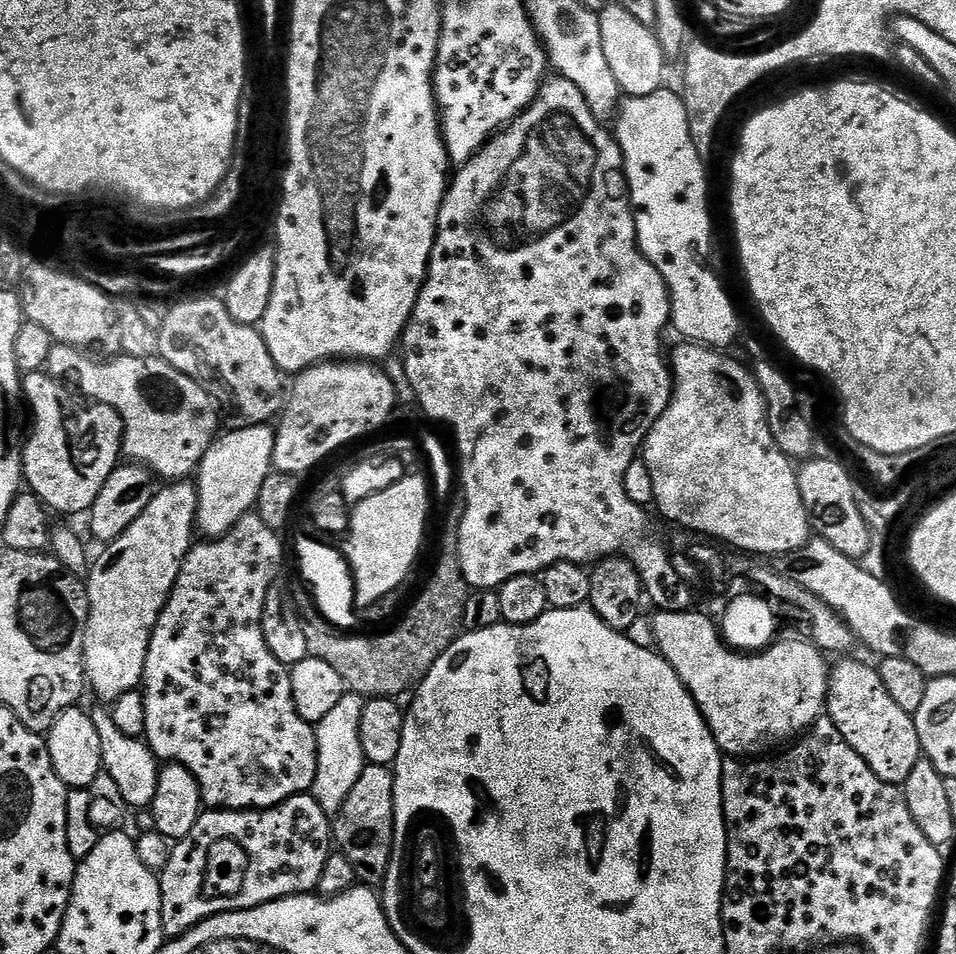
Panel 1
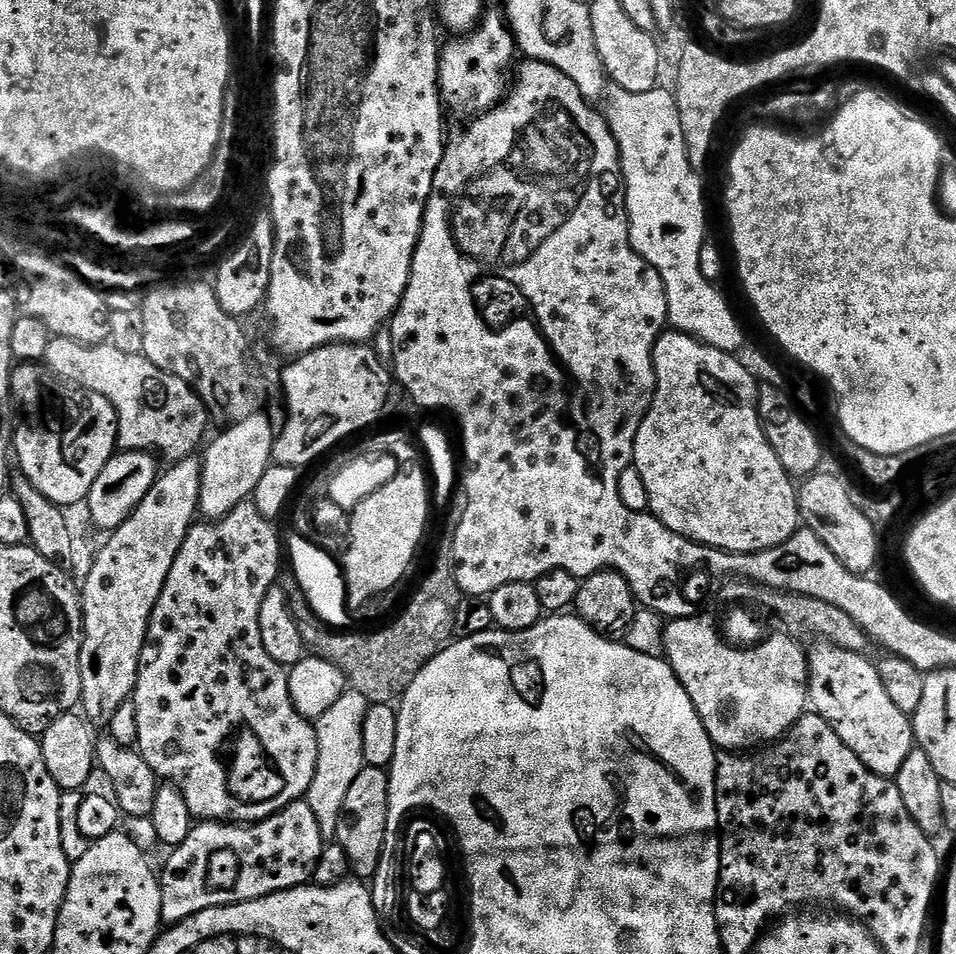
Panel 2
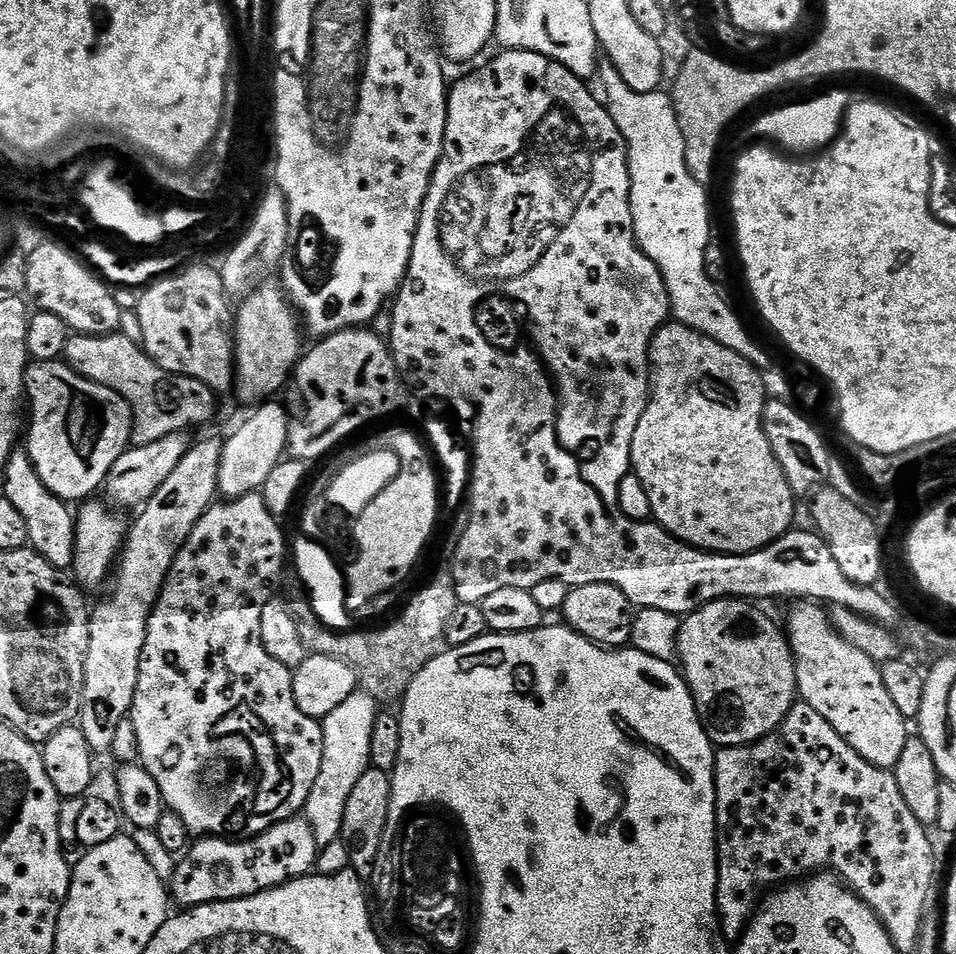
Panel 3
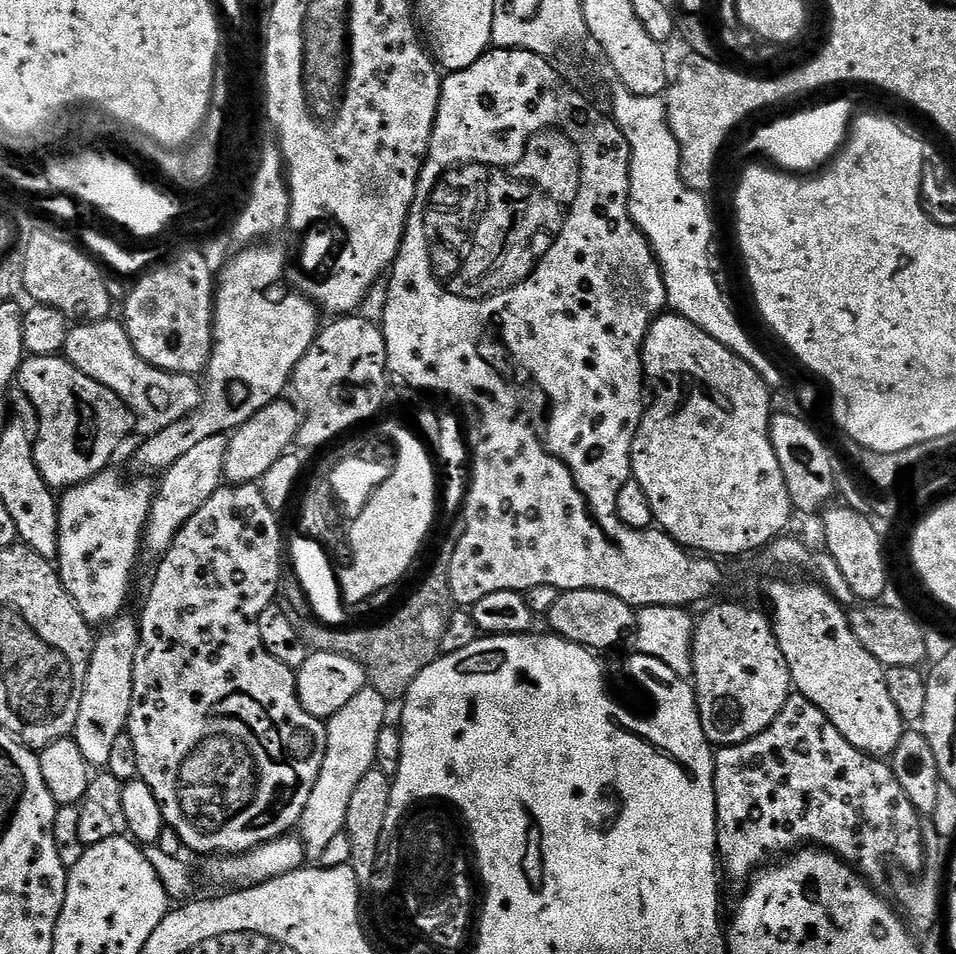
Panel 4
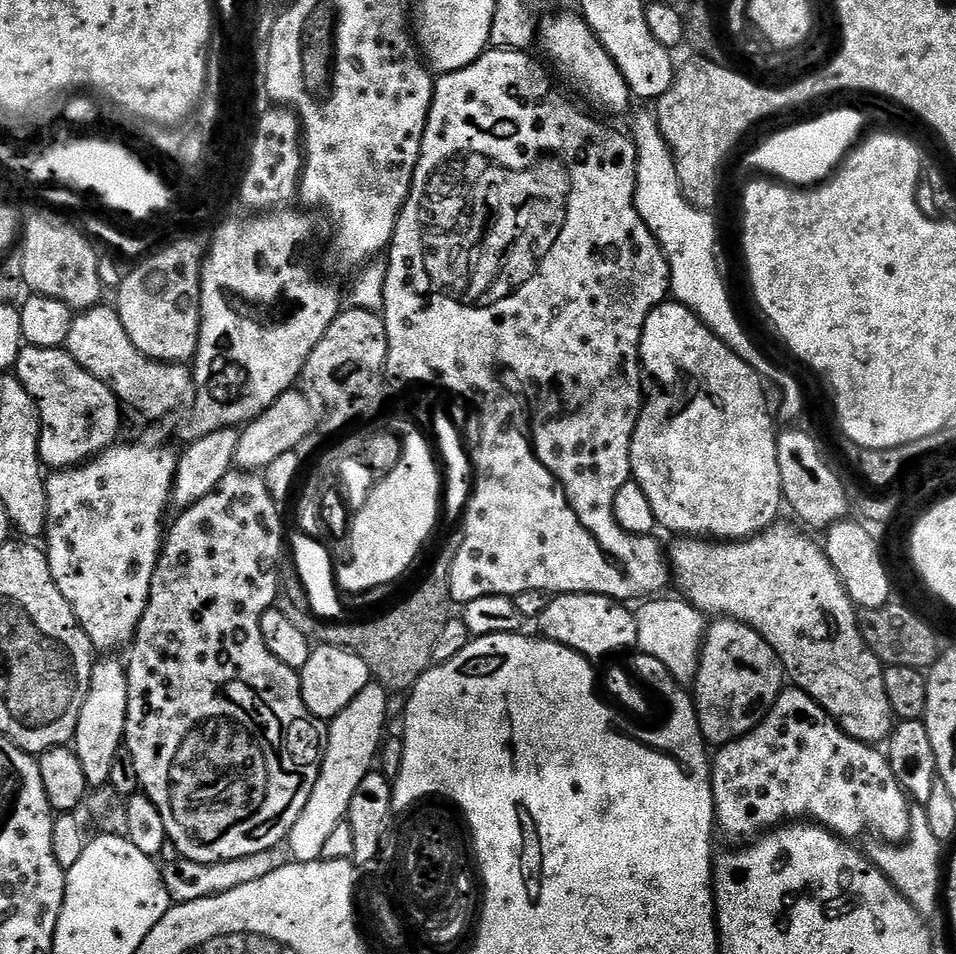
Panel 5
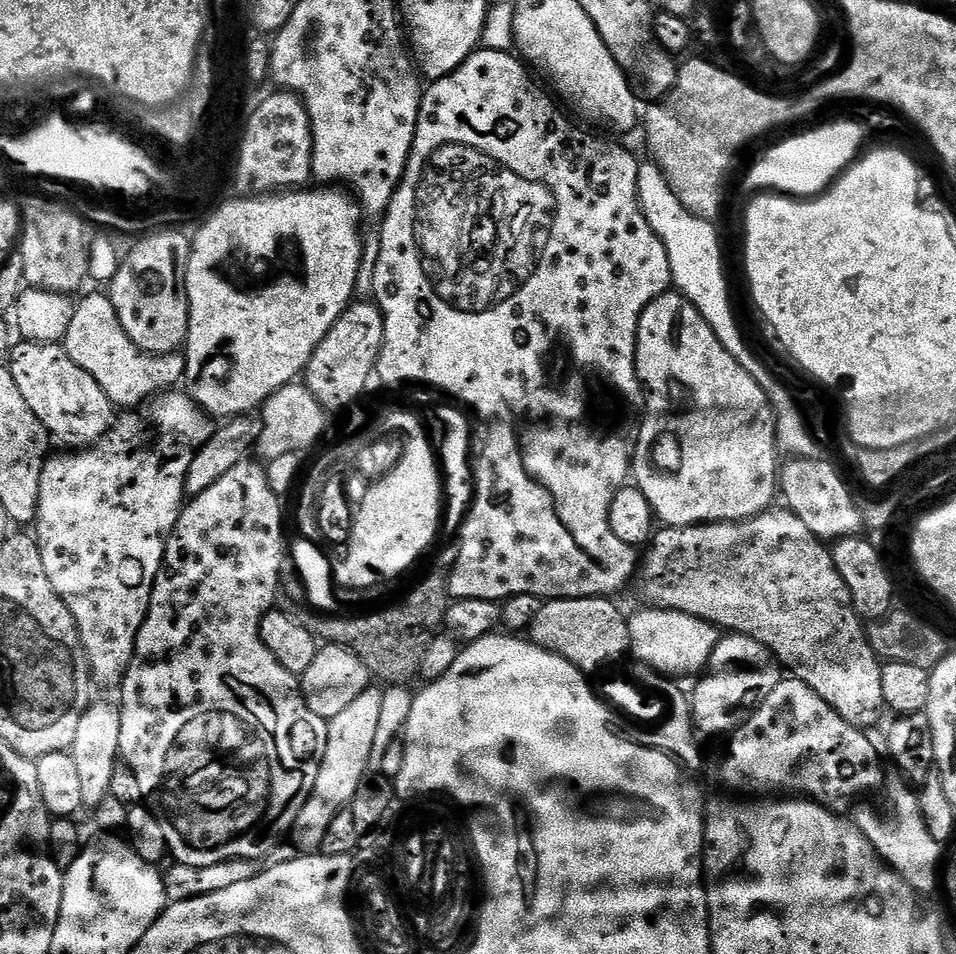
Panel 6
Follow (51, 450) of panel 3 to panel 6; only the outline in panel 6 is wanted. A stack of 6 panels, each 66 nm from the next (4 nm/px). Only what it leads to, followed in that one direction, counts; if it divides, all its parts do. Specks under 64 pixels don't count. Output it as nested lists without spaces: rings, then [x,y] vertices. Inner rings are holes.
[[[20,342],[16,345],[11,349],[6,367],[22,390],[27,405],[38,416],[47,439],[53,445],[56,443],[60,450],[79,450],[98,443],[112,429],[118,416],[106,390],[102,390],[102,386],[98,386],[82,366],[71,360],[60,344]]]

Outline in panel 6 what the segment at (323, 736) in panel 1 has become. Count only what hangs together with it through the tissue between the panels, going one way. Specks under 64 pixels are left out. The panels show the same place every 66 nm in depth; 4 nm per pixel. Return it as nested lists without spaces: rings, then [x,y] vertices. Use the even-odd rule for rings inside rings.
[[[370,686],[362,690],[362,694],[358,694],[358,698],[354,698],[354,702],[350,702],[346,710],[342,710],[342,714],[328,721],[326,754],[318,770],[318,782],[314,782],[314,790],[306,806],[302,806],[298,818],[294,818],[290,833],[291,843],[301,853],[312,854],[320,849],[322,838],[326,838],[326,830],[330,830],[330,822],[334,822],[339,812],[345,811],[351,805],[358,786],[369,775],[370,750],[374,750],[383,693],[384,688],[380,686]]]

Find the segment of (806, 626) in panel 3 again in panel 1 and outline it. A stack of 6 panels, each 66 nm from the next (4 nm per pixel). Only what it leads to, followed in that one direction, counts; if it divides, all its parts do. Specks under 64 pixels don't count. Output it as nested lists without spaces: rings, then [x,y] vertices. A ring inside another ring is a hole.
[[[844,658],[828,674],[826,714],[838,726],[838,734],[864,759],[866,766],[882,778],[882,782],[903,786],[910,770],[922,759],[920,739],[913,713],[901,710],[886,694],[882,678],[875,667]]]

